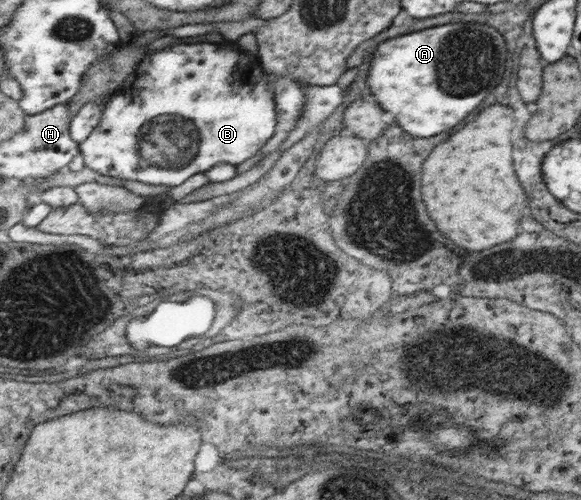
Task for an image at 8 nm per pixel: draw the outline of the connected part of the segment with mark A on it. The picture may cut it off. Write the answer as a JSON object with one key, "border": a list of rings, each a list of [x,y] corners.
{"border":[[[456,22],[381,41],[371,51],[365,78],[369,99],[392,113],[394,123],[412,137],[442,133],[460,123],[498,85],[506,57],[503,38],[502,29],[486,23]]]}

